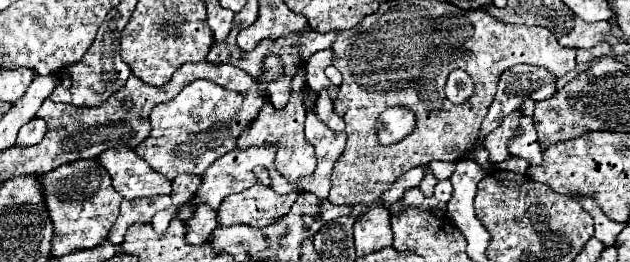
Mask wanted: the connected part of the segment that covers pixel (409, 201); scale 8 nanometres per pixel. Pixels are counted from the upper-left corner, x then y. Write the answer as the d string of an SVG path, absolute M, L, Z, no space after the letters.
M412 187L410 191L406 191L406 195L404 195L394 207L390 207L390 211L392 211L394 215L398 215L398 211L402 211L404 207L420 207L422 201L424 201L422 191L420 191L418 187Z

